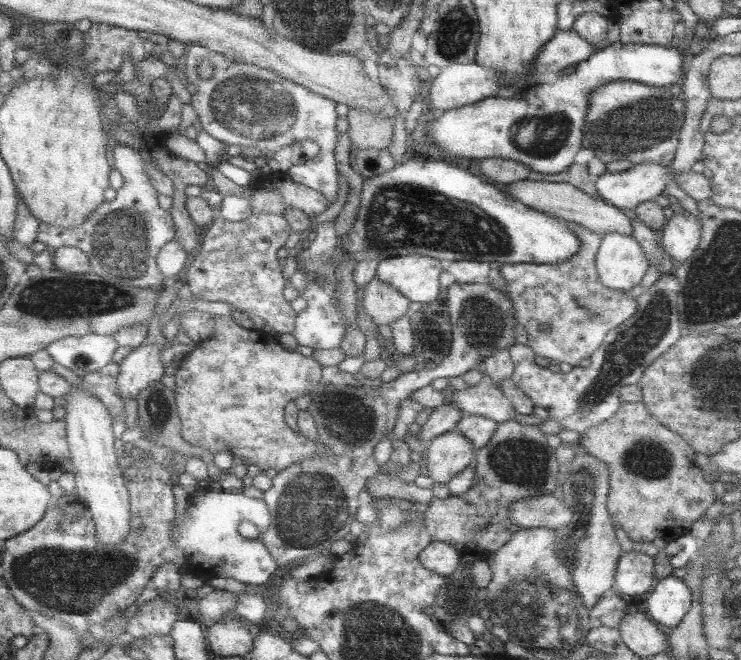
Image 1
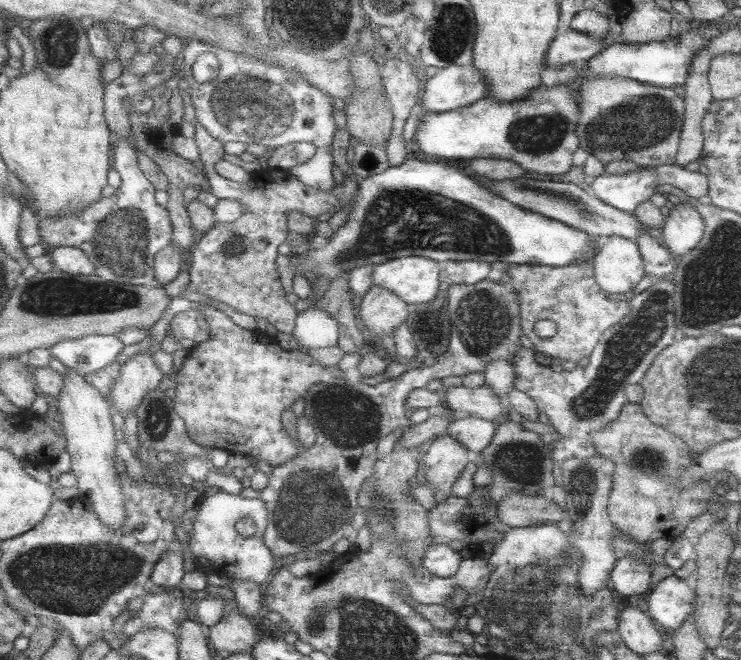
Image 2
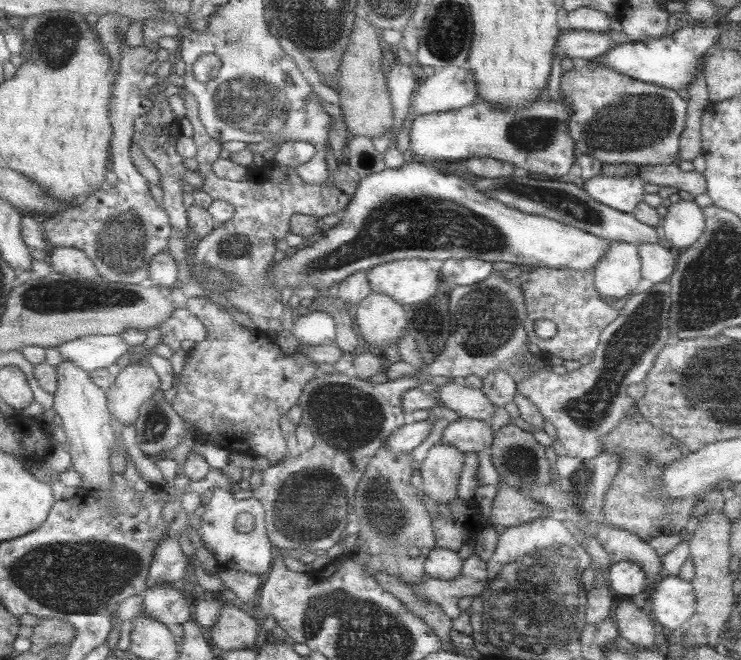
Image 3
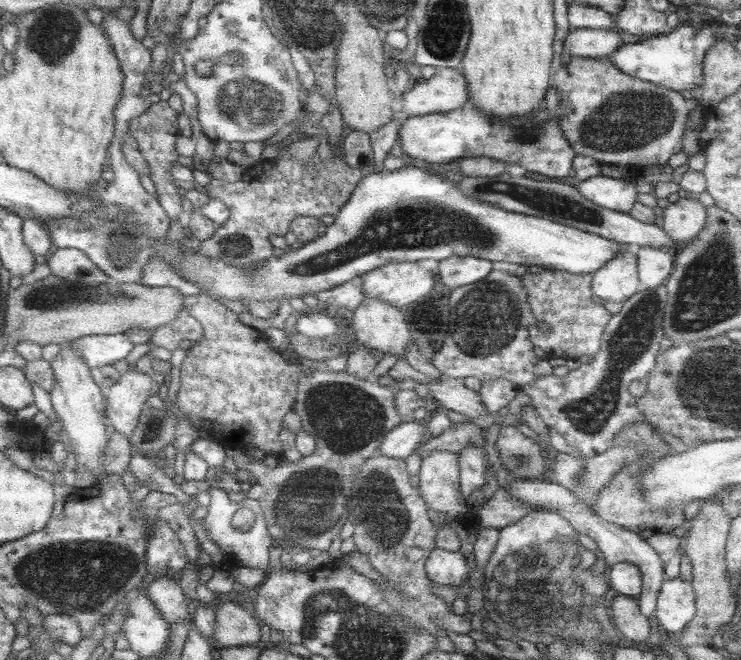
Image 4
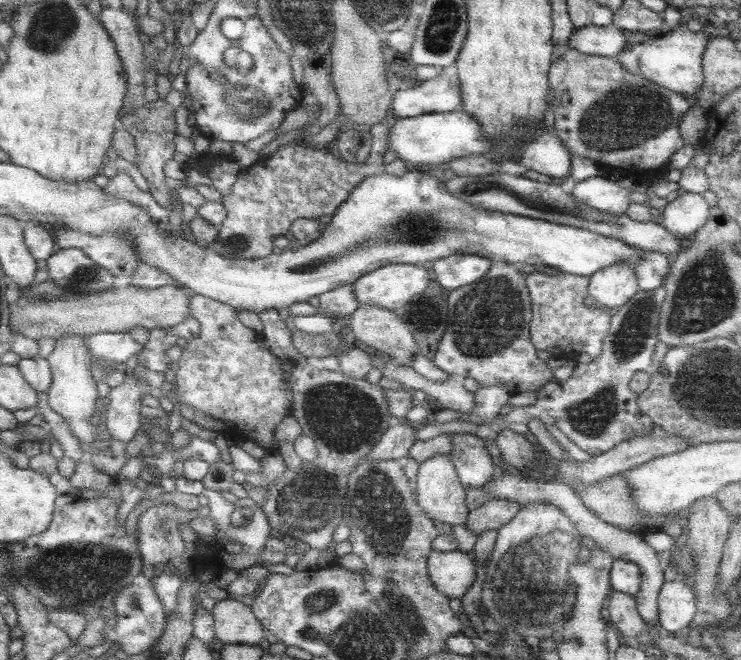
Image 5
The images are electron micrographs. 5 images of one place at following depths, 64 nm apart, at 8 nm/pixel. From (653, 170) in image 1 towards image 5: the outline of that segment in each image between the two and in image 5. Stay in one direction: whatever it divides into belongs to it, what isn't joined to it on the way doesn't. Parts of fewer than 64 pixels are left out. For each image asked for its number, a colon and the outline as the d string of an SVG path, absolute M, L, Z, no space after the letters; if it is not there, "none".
2: M641 166L639 170L627 174L597 176L591 182L591 194L607 206L631 214L637 208L637 204L647 202L655 194L655 188L659 184L661 182L657 172L651 166Z
3: M639 174L635 176L623 176L623 178L609 178L609 176L597 176L591 178L583 184L583 190L587 192L587 196L591 196L595 202L631 214L633 208L643 200L645 190L643 190L645 182Z
4: M595 176L589 180L579 182L575 188L577 192L591 200L593 204L611 210L611 212L619 212L619 214L627 214L633 204L637 202L637 194L639 190L635 190L635 186L639 184L639 180L615 180L615 178L607 178L607 176Z
5: M601 174L575 184L571 194L577 200L589 204L591 208L597 208L599 212L615 214L615 216L625 214L625 210L631 204L631 200L629 200L631 192L617 186L617 182L613 182L613 180L609 180L609 178L601 176Z

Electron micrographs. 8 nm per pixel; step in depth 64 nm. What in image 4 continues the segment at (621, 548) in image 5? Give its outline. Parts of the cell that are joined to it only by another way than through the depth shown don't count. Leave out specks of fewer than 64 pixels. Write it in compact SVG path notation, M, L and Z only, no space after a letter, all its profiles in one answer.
M511 480L511 492L527 504L533 504L535 508L541 510L549 510L553 514L559 514L561 518L565 518L569 522L569 526L579 532L589 536L595 544L597 550L601 552L603 560L607 566L619 564L619 562L627 562L627 564L635 564L635 568L641 574L641 592L639 592L639 612L643 616L651 616L655 612L655 604L657 604L657 594L661 584L665 582L665 574L663 574L663 562L659 560L659 554L649 546L649 542L645 538L641 538L635 532L629 532L621 526L615 526L611 522L605 522L603 518L599 518L591 508L587 508L585 504L581 504L567 488L553 484L553 482L513 482Z

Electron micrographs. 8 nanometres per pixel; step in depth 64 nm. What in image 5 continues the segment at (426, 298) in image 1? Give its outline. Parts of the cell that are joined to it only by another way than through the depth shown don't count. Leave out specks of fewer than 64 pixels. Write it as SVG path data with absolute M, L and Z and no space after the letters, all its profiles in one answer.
M419 262L417 266L415 264L391 264L391 266L375 270L373 274L365 274L365 278L355 282L357 300L361 302L361 306L379 306L385 310L403 308L415 296L425 292L427 286L431 284L431 276L429 276L429 270L425 270L425 266L427 262Z

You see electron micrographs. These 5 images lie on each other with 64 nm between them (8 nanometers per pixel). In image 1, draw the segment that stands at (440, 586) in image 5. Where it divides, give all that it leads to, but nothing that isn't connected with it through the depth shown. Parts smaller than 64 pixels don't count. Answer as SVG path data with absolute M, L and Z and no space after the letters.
M443 542L429 544L421 554L421 562L425 564L425 568L439 574L441 578L449 578L451 574L455 574L459 570L459 566L463 564L461 560L463 560L463 552L451 544L443 544Z

